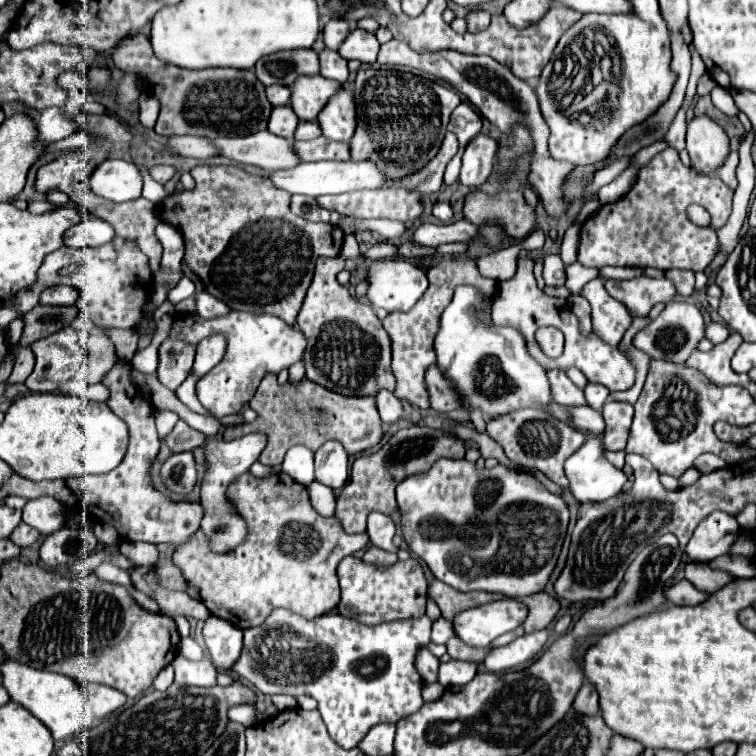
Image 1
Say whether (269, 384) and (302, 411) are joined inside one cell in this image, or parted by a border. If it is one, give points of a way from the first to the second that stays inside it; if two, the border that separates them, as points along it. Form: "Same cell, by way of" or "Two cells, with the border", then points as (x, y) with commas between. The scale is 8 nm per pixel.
Same cell, by way of (289, 392)

